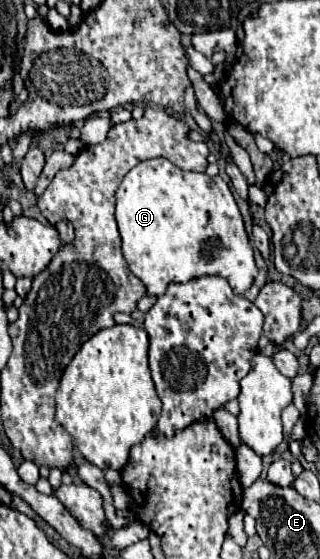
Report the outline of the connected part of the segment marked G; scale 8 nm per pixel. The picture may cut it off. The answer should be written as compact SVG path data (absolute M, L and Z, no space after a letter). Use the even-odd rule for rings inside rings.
M164 157L140 161L126 173L116 191L116 223L122 237L124 259L130 271L146 285L148 295L158 297L170 283L186 283L204 275L218 275L230 283L232 291L244 295L258 273L242 215L230 187L220 175L208 177L206 173L182 171Z

